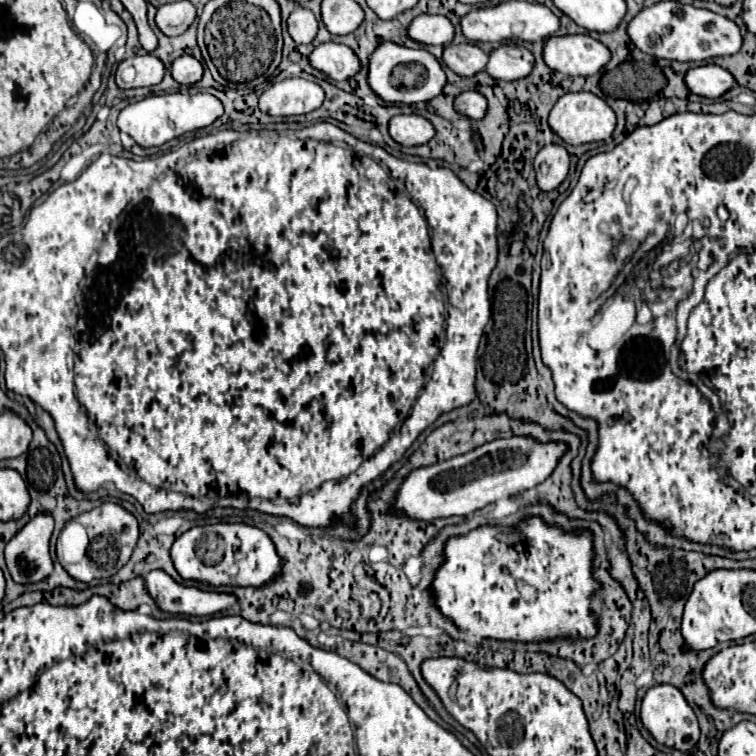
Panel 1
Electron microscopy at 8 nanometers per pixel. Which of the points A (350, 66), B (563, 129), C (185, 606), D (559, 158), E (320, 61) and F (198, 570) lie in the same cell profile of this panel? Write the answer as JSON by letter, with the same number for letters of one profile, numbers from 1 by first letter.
{"A":1,"B":2,"C":3,"D":4,"E":1,"F":5}

